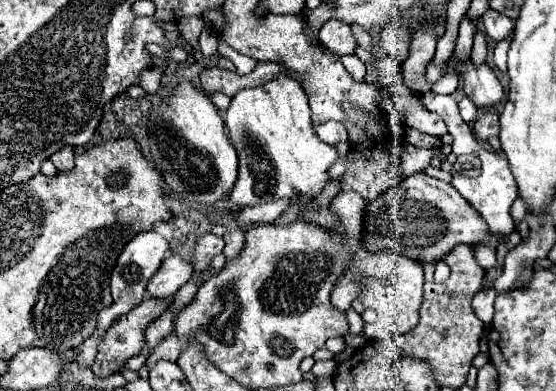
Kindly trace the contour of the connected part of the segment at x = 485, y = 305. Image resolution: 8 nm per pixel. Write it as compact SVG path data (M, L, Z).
M481 289L481 291L473 297L473 301L471 301L475 315L477 315L485 325L489 325L491 319L493 319L493 299L495 299L495 295L497 295L497 293L495 293L493 289Z

